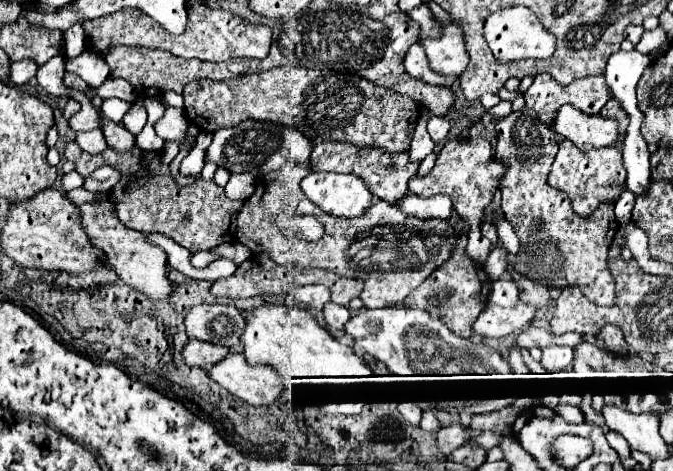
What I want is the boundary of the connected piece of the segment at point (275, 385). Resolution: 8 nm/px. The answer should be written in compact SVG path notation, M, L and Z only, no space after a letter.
M229 353L209 369L215 383L249 405L271 405L285 389L283 379L269 365L249 365L243 353Z

